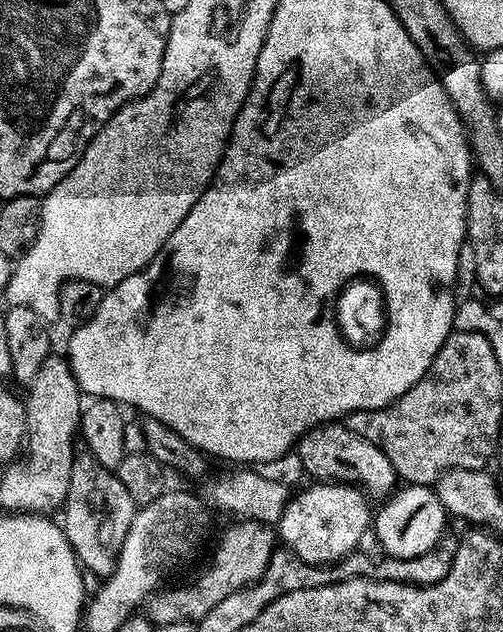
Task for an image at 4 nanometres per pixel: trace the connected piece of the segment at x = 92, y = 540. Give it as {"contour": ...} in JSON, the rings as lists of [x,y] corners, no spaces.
{"contour":[[[85,449],[76,454],[73,474],[69,476],[69,493],[61,508],[61,526],[73,549],[80,568],[84,572],[106,577],[113,573],[119,560],[121,545],[133,525],[136,513],[133,497],[129,497],[125,485],[116,477],[112,468],[101,465]]]}

